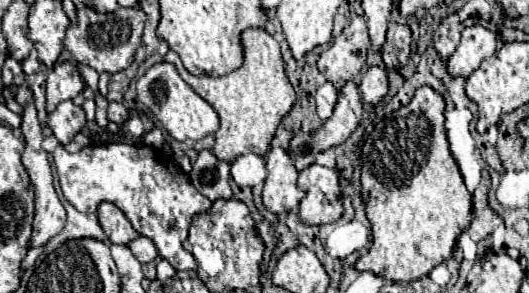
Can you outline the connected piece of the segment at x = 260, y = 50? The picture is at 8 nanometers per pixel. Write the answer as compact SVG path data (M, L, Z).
M248 28L242 34L242 48L244 48L244 64L238 70L220 78L190 74L180 62L178 54L172 50L164 56L166 62L172 62L178 68L182 80L190 84L192 90L218 112L220 128L216 130L214 156L224 162L232 162L236 156L246 152L254 152L260 156L266 154L282 116L290 112L296 100L294 88L284 74L280 44L274 40L272 34L268 34L264 28Z

